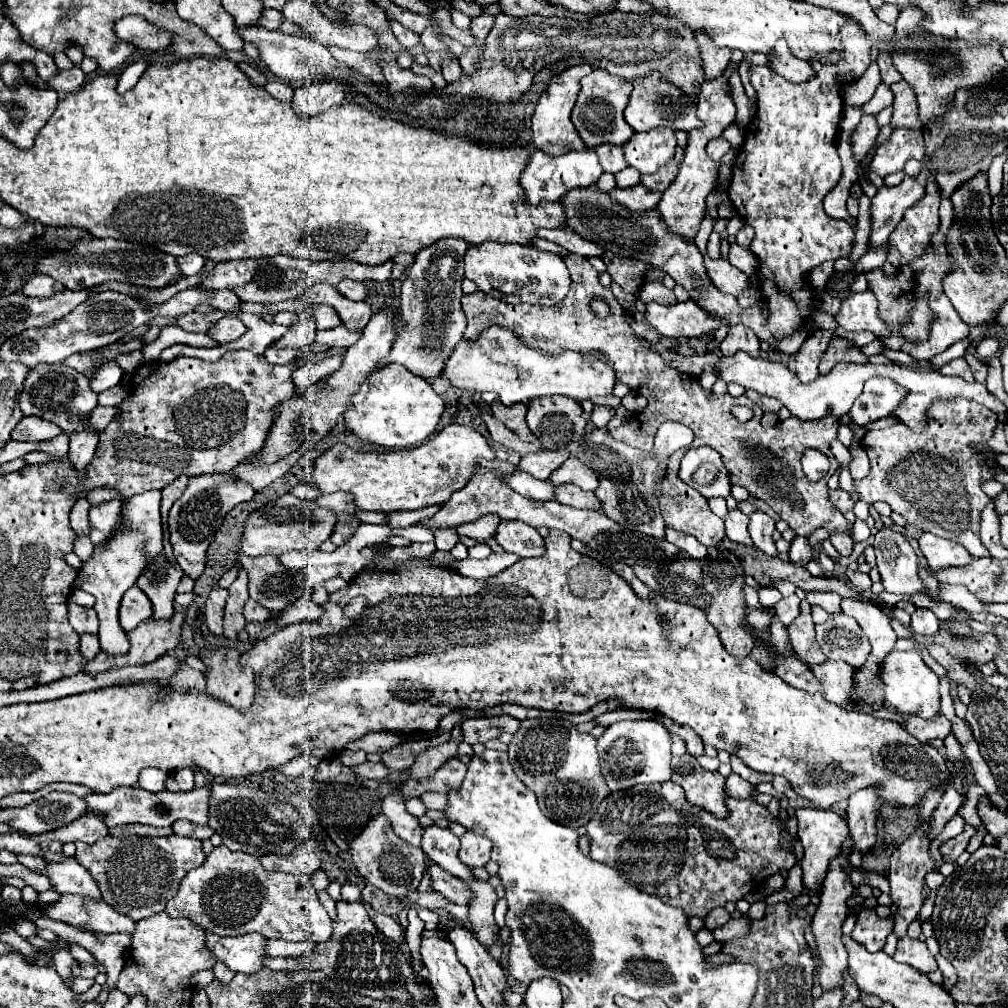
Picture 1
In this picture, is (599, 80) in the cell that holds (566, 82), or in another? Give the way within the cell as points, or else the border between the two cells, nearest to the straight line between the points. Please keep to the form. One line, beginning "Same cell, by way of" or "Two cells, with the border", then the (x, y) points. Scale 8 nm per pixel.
Two cells, with the border (588, 148), (583, 139), (581, 139), (577, 128), (573, 125), (571, 117), (580, 91), (581, 79), (590, 75), (595, 67)

